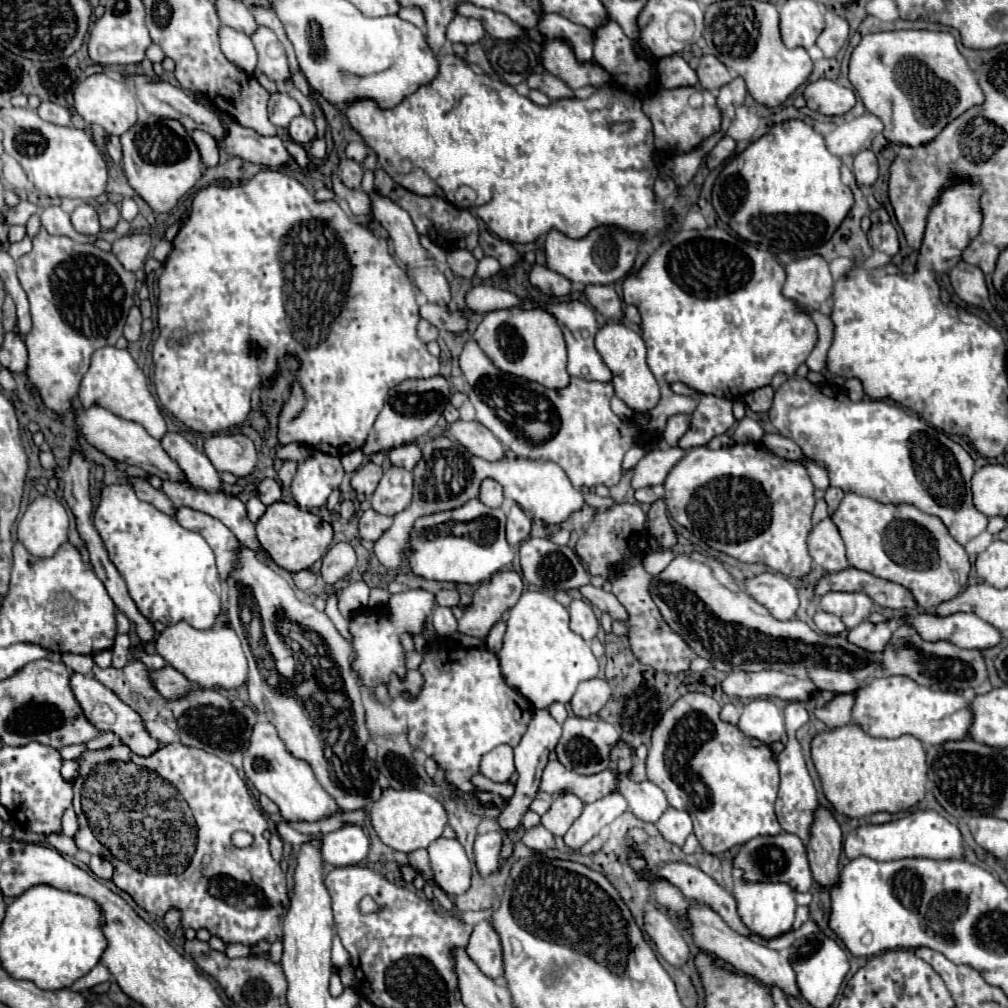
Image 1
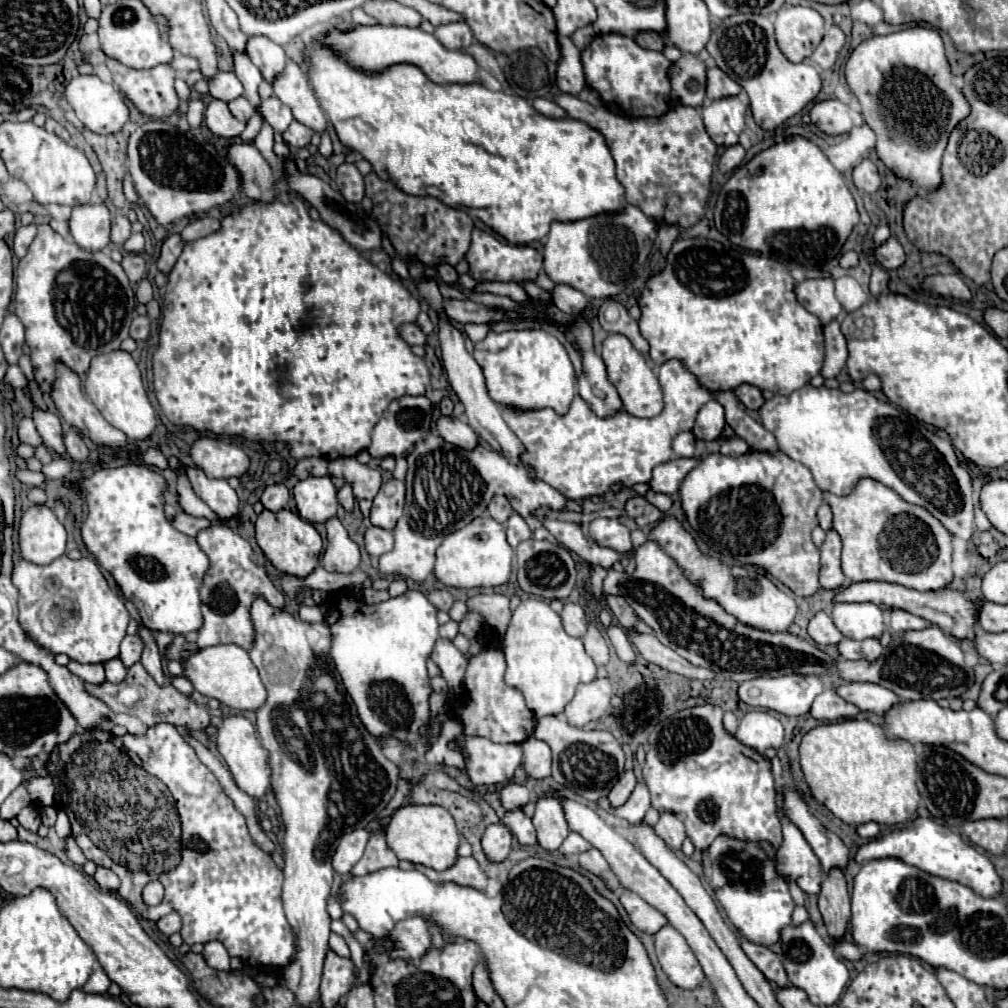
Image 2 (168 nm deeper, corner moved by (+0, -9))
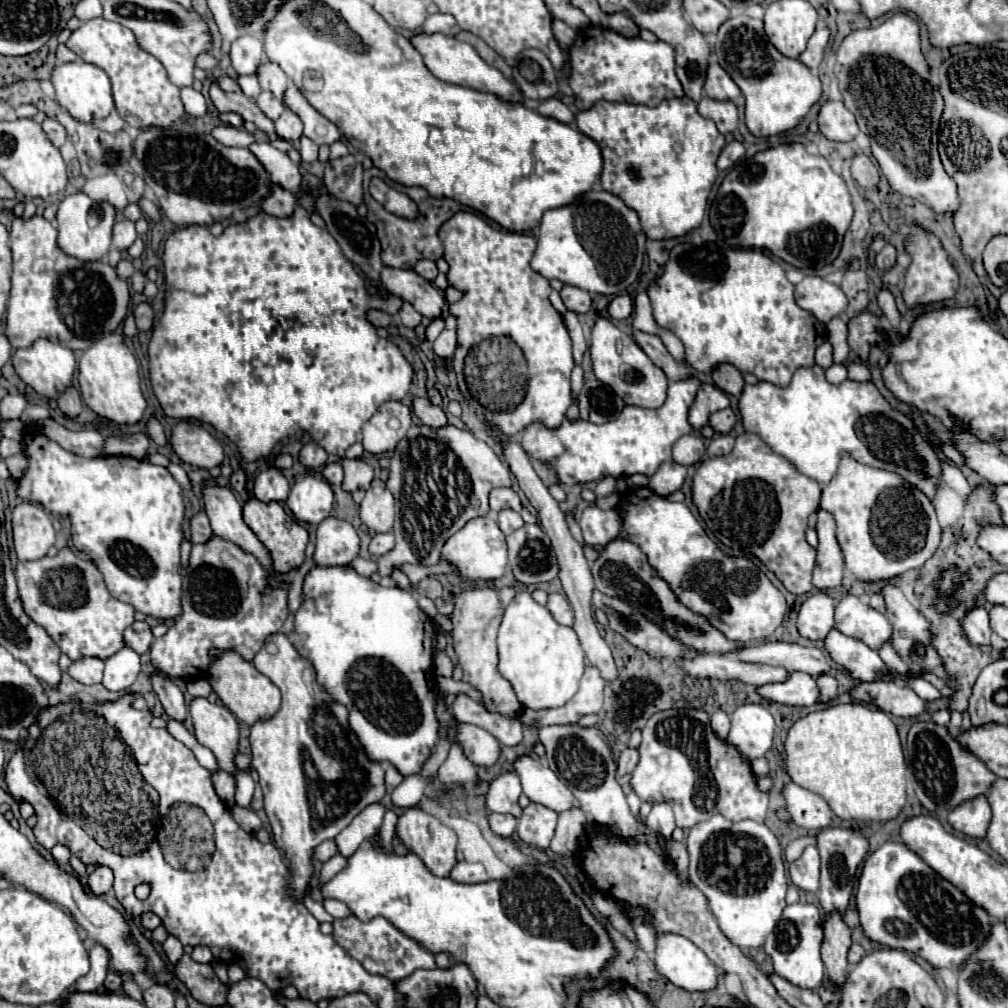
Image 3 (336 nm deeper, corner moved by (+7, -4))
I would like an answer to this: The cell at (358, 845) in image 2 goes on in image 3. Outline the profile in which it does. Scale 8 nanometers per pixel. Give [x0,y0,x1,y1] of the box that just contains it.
[312,841,338,863]

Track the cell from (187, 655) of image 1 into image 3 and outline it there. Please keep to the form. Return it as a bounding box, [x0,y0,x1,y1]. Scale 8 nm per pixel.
[208,653,280,725]

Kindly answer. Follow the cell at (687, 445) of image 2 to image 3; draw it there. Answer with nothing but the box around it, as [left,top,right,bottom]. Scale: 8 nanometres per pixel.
[674,435,704,465]

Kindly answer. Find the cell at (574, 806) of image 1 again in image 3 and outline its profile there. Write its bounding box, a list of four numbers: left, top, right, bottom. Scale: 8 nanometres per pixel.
[518,803,556,849]

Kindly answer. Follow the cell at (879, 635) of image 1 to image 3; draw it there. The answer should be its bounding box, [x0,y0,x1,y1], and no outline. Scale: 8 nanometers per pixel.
[824,629,896,681]

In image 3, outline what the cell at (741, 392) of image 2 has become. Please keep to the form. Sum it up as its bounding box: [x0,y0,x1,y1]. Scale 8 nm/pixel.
[712,363,744,397]

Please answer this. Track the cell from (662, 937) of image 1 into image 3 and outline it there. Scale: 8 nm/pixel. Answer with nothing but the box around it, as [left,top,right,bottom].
[656,933,718,993]

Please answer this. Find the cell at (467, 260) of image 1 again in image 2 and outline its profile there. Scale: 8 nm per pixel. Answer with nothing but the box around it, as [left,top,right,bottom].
[437,264,459,284]

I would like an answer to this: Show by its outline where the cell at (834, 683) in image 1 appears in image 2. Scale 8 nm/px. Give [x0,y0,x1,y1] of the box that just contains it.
[837,682,901,714]

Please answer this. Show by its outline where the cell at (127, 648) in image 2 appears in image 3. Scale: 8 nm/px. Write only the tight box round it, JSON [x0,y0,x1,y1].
[124,621,154,653]

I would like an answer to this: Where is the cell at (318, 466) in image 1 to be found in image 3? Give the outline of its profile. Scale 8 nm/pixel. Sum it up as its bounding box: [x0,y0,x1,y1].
[286,475,334,525]

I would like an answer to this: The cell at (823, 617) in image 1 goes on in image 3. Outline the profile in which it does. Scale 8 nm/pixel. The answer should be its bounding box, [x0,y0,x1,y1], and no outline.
[798,591,836,639]

